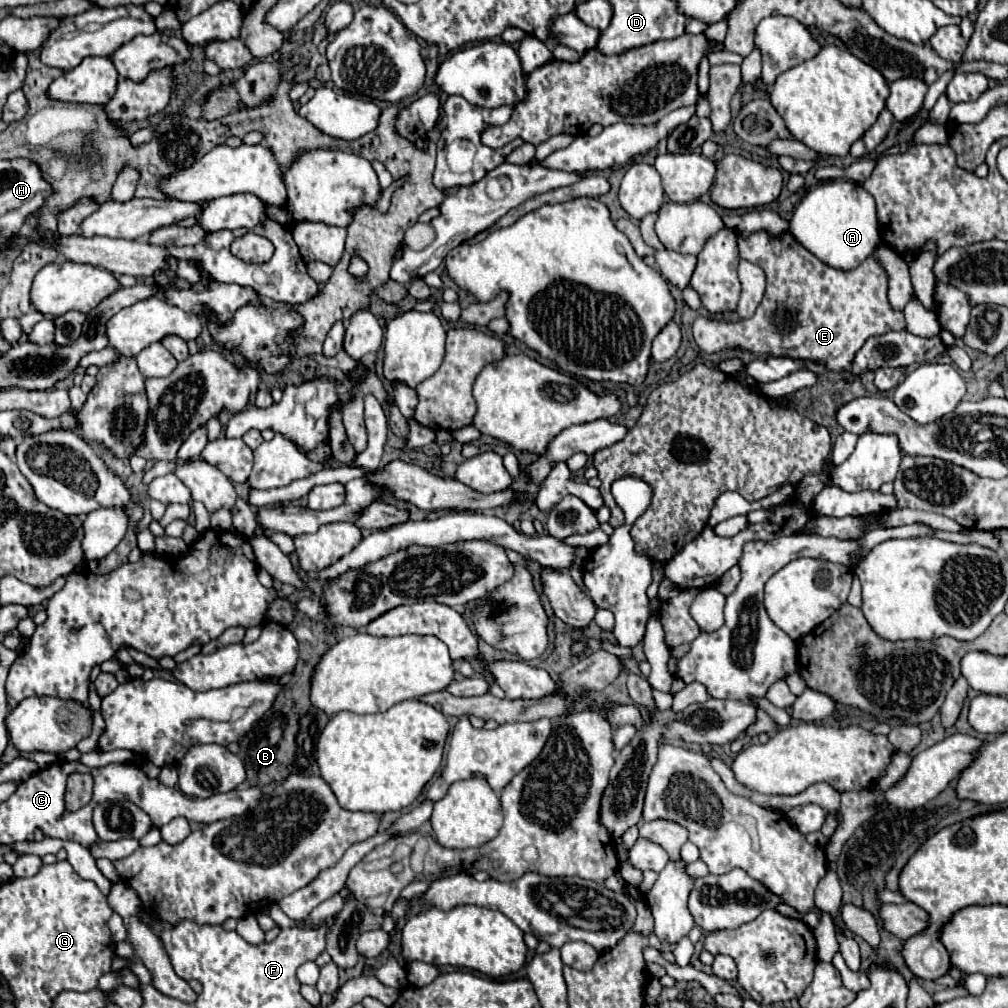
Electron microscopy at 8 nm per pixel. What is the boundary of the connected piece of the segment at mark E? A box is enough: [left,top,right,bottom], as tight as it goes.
[693,231,905,371]

